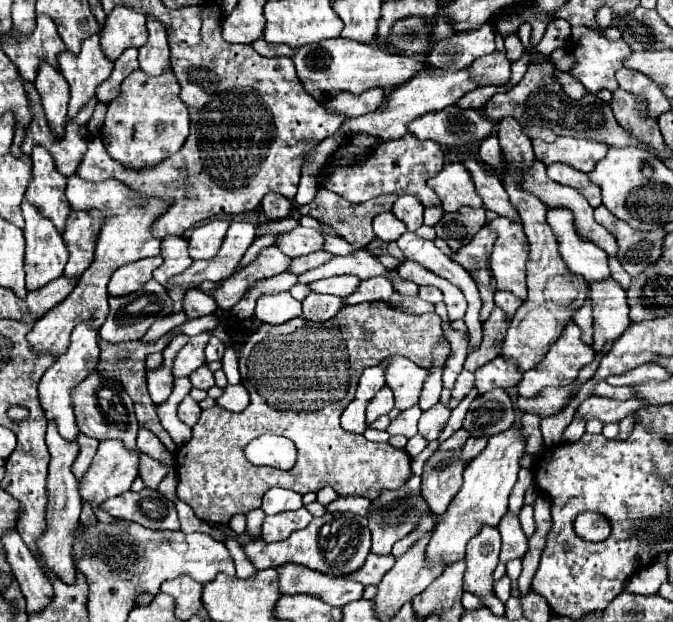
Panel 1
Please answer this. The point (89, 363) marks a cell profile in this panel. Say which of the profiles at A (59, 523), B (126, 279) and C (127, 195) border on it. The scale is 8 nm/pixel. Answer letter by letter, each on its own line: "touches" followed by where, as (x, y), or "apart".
A: touches (59, 432)
B: apart
C: touches (71, 333)

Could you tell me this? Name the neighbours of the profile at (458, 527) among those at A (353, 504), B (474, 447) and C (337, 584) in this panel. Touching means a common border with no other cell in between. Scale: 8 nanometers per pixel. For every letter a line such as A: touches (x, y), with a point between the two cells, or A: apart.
A: apart
B: touches (480, 452)
C: apart

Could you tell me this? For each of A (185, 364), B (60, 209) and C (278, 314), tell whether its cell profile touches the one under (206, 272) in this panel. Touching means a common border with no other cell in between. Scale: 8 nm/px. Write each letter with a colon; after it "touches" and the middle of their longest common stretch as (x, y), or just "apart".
A: apart
B: apart
C: apart

